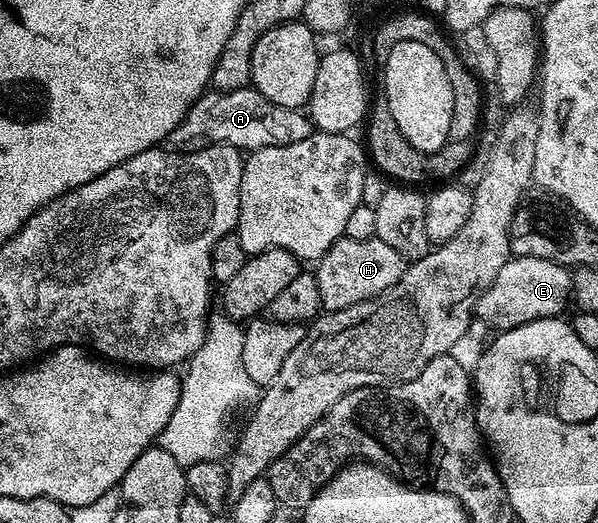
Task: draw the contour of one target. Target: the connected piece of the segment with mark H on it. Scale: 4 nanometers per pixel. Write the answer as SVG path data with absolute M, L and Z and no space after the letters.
M342 236L340 240L333 243L331 250L327 250L327 254L323 254L315 264L315 275L319 282L319 294L321 295L321 307L331 312L338 312L347 306L355 306L359 302L375 298L386 292L391 286L395 286L395 282L399 282L399 278L403 278L406 267L405 257L399 254L399 250L391 250L391 246L387 246L387 242L376 238L356 240L355 238Z

